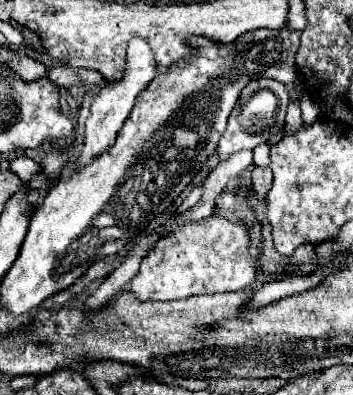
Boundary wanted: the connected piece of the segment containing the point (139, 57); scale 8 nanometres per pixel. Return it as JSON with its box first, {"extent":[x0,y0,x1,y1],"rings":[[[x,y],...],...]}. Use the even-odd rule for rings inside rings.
{"extent":[41,39,159,179],"rings":[[[131,39],[129,49],[127,49],[127,65],[125,65],[125,77],[115,81],[115,83],[105,83],[103,87],[95,85],[91,91],[85,93],[81,109],[79,109],[79,117],[77,117],[77,139],[67,147],[67,155],[71,157],[61,157],[61,155],[47,155],[41,163],[43,171],[47,171],[47,175],[51,179],[57,179],[61,169],[67,165],[67,161],[73,161],[77,165],[87,165],[91,163],[91,159],[95,159],[97,155],[101,155],[103,151],[107,151],[107,147],[111,147],[111,143],[115,143],[117,133],[121,131],[125,119],[131,113],[131,107],[135,103],[135,97],[147,87],[147,83],[159,73],[155,57],[151,55],[151,47],[145,39]]]}

